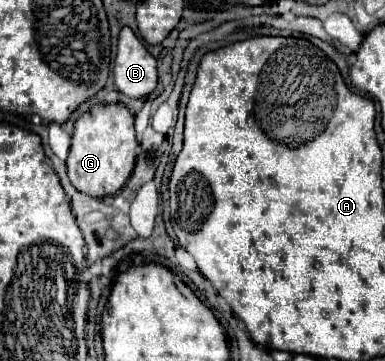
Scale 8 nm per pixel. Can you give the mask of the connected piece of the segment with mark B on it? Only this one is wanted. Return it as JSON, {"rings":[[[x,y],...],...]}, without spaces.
{"rings":[[[123,27],[119,35],[113,81],[131,99],[147,99],[157,87],[157,61],[129,27]]]}

